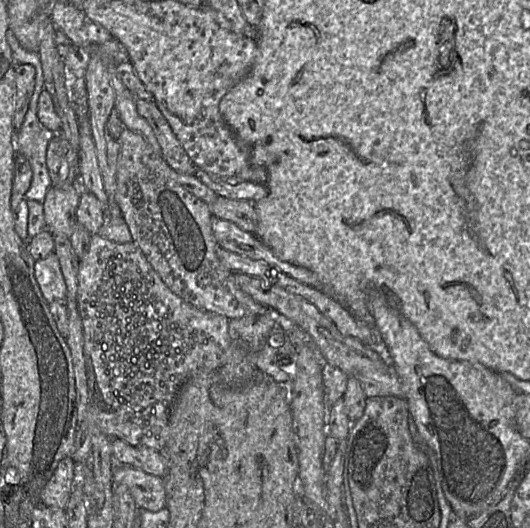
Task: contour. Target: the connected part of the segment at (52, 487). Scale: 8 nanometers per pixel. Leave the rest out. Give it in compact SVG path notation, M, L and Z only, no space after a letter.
M71 456L63 458L54 474L39 494L39 502L53 508L65 509L73 488L75 462Z

